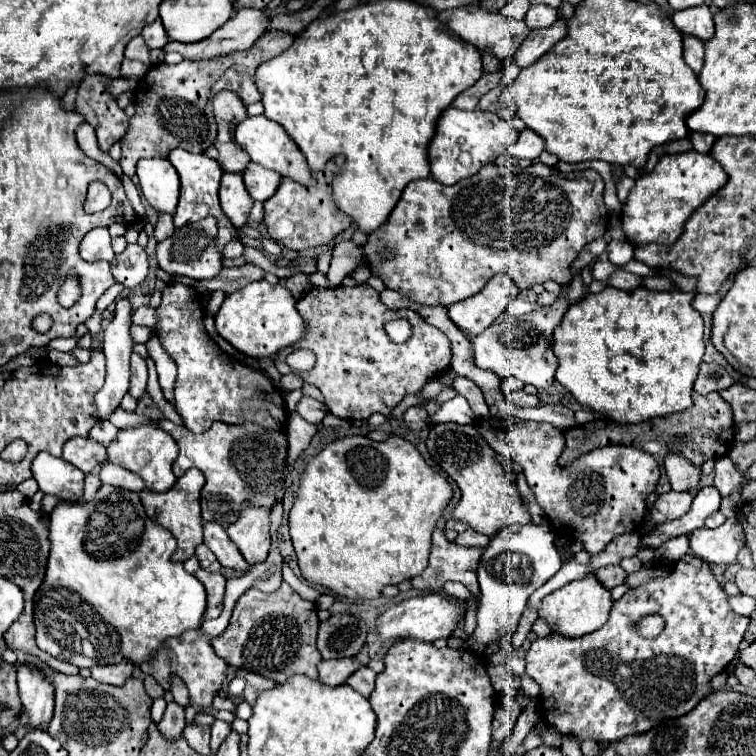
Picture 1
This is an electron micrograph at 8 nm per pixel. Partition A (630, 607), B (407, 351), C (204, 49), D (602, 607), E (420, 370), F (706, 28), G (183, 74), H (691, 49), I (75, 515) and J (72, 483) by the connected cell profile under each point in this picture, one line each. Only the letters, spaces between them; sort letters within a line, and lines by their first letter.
A
B E
C
D
F
G
H
I
J

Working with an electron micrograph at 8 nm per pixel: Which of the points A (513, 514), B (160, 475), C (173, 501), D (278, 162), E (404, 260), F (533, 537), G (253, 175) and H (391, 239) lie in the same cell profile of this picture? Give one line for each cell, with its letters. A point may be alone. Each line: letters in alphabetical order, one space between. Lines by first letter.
A
B
C
D
E H
F
G

